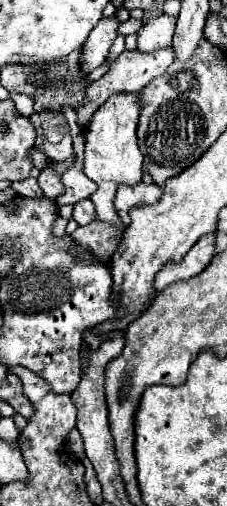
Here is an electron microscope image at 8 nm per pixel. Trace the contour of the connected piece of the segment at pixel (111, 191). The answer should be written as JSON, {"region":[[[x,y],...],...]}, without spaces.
{"region":[[[117,94],[111,96],[99,110],[93,114],[91,124],[85,132],[85,166],[83,172],[87,178],[91,178],[99,188],[97,192],[91,194],[91,202],[95,206],[95,220],[97,222],[109,222],[119,228],[119,232],[125,230],[121,224],[113,200],[117,194],[117,188],[121,184],[125,186],[135,186],[141,176],[141,162],[143,156],[137,146],[137,118],[139,118],[139,104],[137,104],[137,94]]]}

